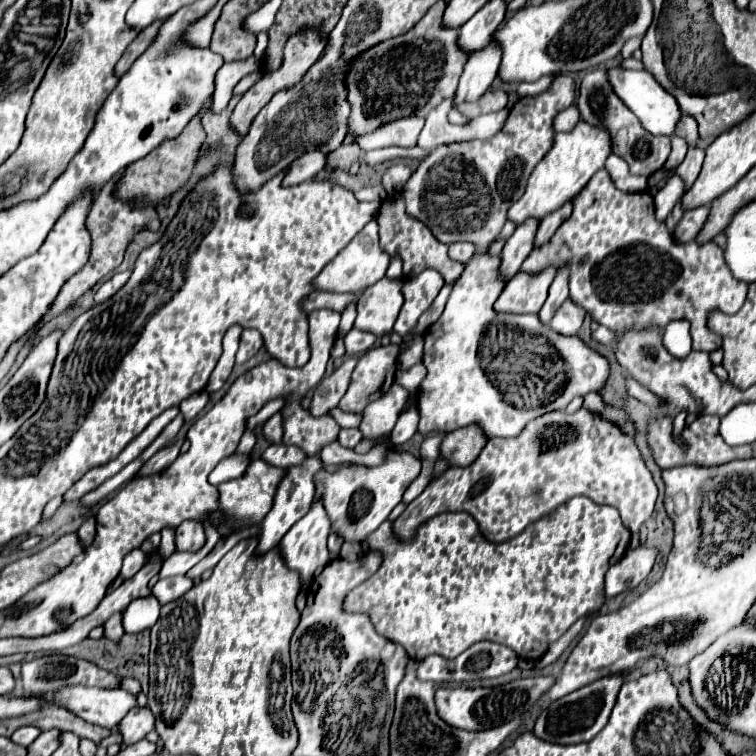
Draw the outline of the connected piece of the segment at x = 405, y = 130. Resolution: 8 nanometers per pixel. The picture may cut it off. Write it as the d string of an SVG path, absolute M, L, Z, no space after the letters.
M407 117L403 121L391 121L379 127L375 133L359 137L359 147L363 151L383 149L383 147L415 147L417 137L423 129L425 119L421 117Z

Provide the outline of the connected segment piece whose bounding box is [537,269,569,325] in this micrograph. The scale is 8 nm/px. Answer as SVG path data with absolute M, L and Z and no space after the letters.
M561 269L561 271L555 275L555 279L553 279L553 283L551 283L551 287L549 287L549 297L547 297L547 301L543 303L541 311L537 313L543 325L549 325L549 323L551 323L555 311L563 305L563 301L565 301L567 297L569 297L569 289L567 289L567 269Z

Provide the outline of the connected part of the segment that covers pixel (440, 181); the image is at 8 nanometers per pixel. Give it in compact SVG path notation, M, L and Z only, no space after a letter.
M557 75L547 93L519 99L503 129L487 141L445 143L431 151L413 171L403 187L407 213L425 223L443 243L469 241L487 247L501 231L507 209L525 191L527 179L535 165L553 147L553 119L573 105L575 81L571 75Z

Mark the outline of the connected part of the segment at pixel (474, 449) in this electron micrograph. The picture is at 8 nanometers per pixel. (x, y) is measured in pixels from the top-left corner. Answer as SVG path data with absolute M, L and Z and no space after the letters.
M455 429L441 441L441 457L449 465L471 465L487 441L479 437L479 429Z

